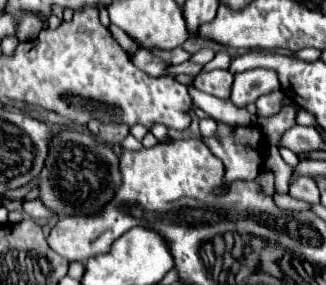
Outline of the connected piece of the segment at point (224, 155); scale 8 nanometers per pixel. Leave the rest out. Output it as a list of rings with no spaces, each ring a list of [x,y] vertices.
[[[219,125],[217,137],[203,141],[219,159],[223,159],[227,183],[235,179],[257,179],[257,173],[263,167],[263,147],[267,147],[259,127],[233,129],[229,125]]]

